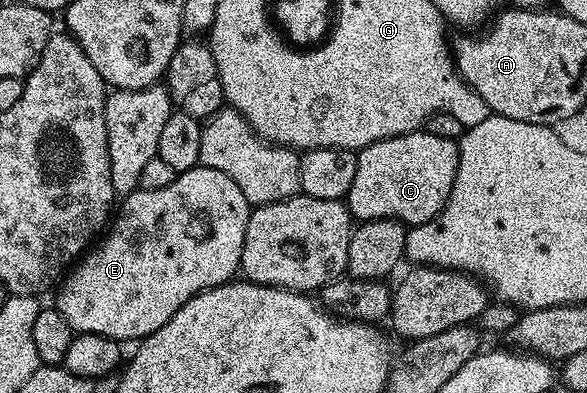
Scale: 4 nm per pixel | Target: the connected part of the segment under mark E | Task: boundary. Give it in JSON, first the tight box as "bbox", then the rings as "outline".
{"bbox":[55,166,250,342],"outline":[[[204,166],[178,172],[175,182],[163,186],[163,190],[135,191],[120,201],[113,229],[111,224],[104,233],[105,241],[82,255],[76,267],[60,281],[61,293],[55,307],[67,318],[74,333],[99,334],[118,342],[140,342],[155,334],[191,298],[209,288],[228,284],[238,275],[250,211],[243,190],[227,174]]]}

